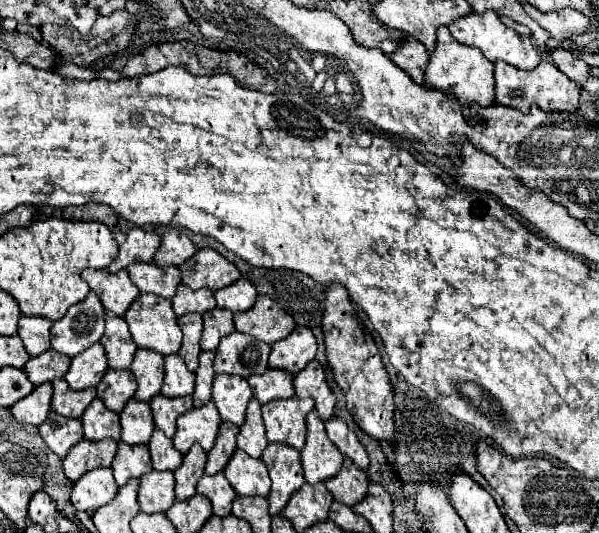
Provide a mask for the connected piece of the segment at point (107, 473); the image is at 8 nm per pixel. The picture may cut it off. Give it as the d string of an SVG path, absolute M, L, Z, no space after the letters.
M92 469L74 483L70 501L76 511L96 511L112 501L116 493L118 485L112 477L112 469Z

